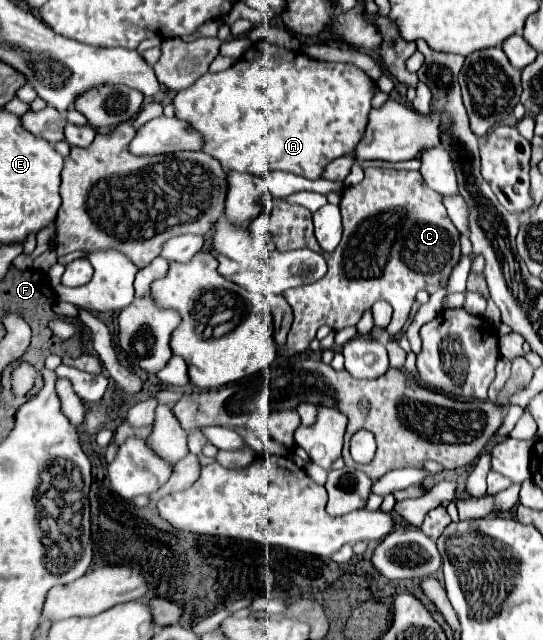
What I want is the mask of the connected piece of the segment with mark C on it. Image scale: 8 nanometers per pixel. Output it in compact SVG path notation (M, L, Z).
M365 168L365 178L363 178L363 182L359 182L359 184L355 184L355 186L344 188L342 193L341 216L343 216L343 240L341 240L341 244L337 246L337 250L333 252L333 260L331 260L331 254L325 252L325 260L327 260L327 266L329 266L327 276L323 276L317 284L307 284L307 286L299 286L299 288L293 288L293 290L283 292L285 300L289 302L289 306L293 308L293 314L295 314L295 322L293 322L293 326L291 326L291 332L289 332L289 336L287 336L287 342L277 348L277 354L283 356L283 358L289 358L289 356L297 356L297 354L307 352L309 342L315 338L315 332L317 332L323 324L331 326L335 332L341 330L341 328L345 328L345 326L355 326L355 324L359 322L361 314L363 314L365 310L369 310L377 300L387 300L387 302L393 306L393 320L391 320L391 324L387 326L387 332L389 332L391 336L399 334L401 328L405 326L405 322L407 322L409 318L411 304L413 304L413 300L415 300L415 294L417 294L419 290L437 292L439 288L443 288L443 286L447 284L447 280L449 280L449 274L453 272L453 268L455 268L457 262L459 262L459 248L461 248L461 246L459 246L459 232L457 232L457 228L453 226L453 222L449 220L441 196L439 196L435 190L427 188L427 184L425 184L421 172L417 172L417 170L391 170L391 168Z

